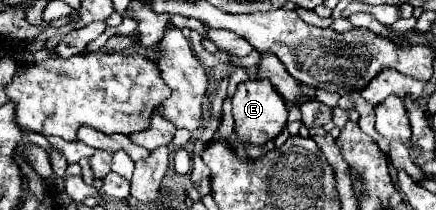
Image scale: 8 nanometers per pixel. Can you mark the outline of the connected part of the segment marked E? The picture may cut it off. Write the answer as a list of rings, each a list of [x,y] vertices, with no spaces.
[[[249,79],[241,83],[231,99],[231,113],[235,121],[235,133],[241,143],[249,145],[265,145],[275,139],[287,123],[287,105],[285,99],[275,91],[275,87],[267,79]]]

